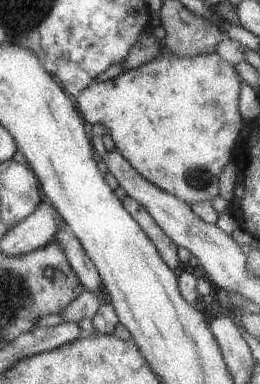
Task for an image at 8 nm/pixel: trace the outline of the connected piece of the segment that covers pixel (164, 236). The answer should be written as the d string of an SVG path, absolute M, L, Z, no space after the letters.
M126 194L121 200L125 205L125 210L132 213L133 218L144 228L144 231L148 233L151 240L160 249L160 253L165 259L165 262L173 269L180 271L185 266L179 260L179 245L175 242L172 236L169 236L168 232L165 232L164 228L153 218L153 215L149 212L148 208L145 208L143 203L135 200Z

